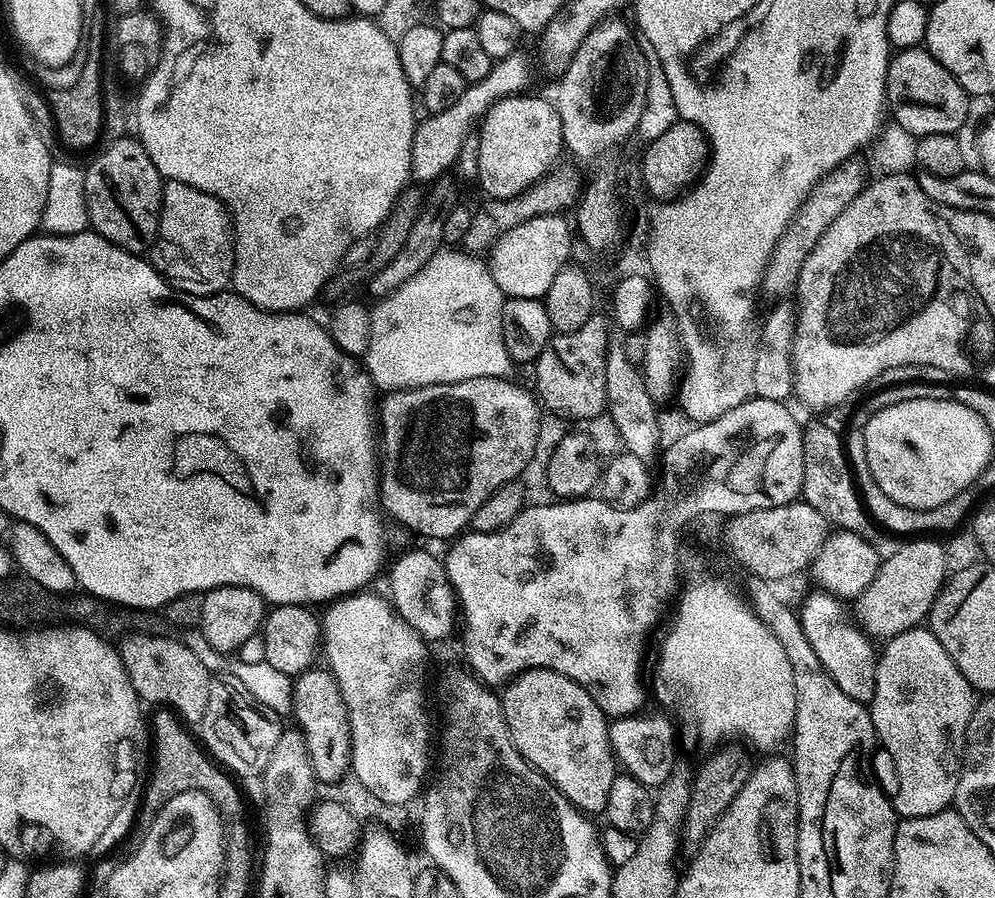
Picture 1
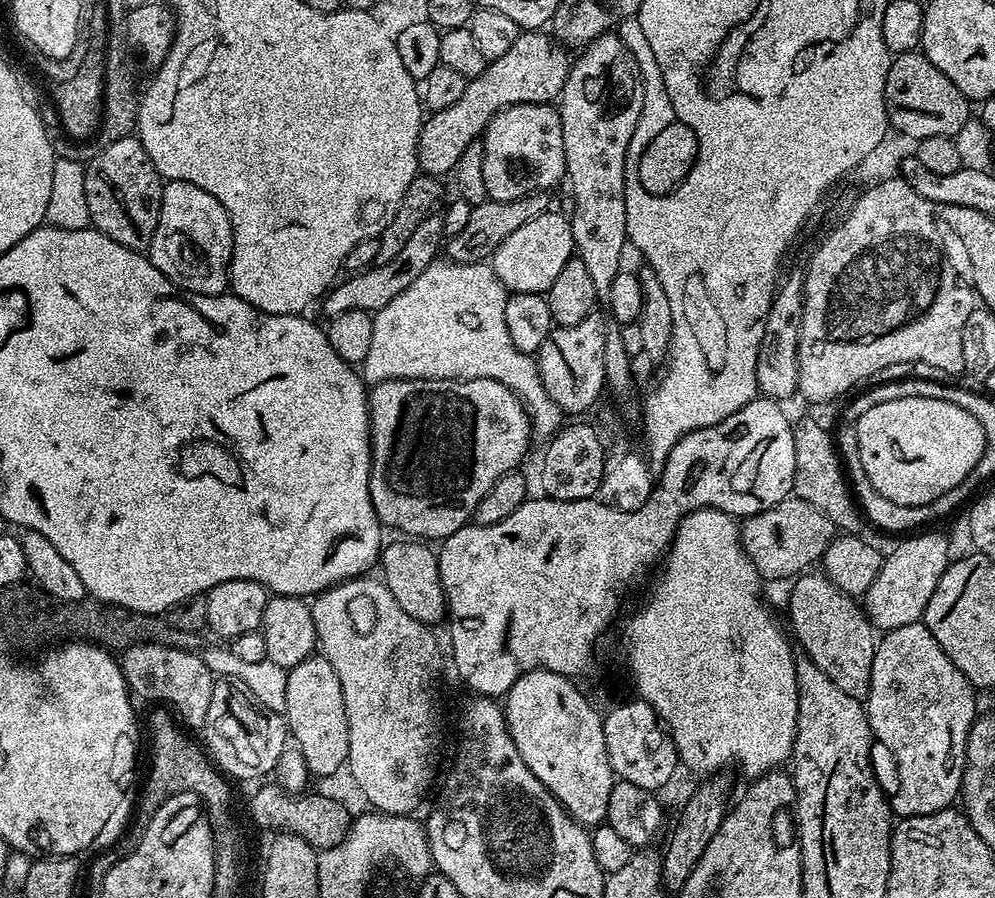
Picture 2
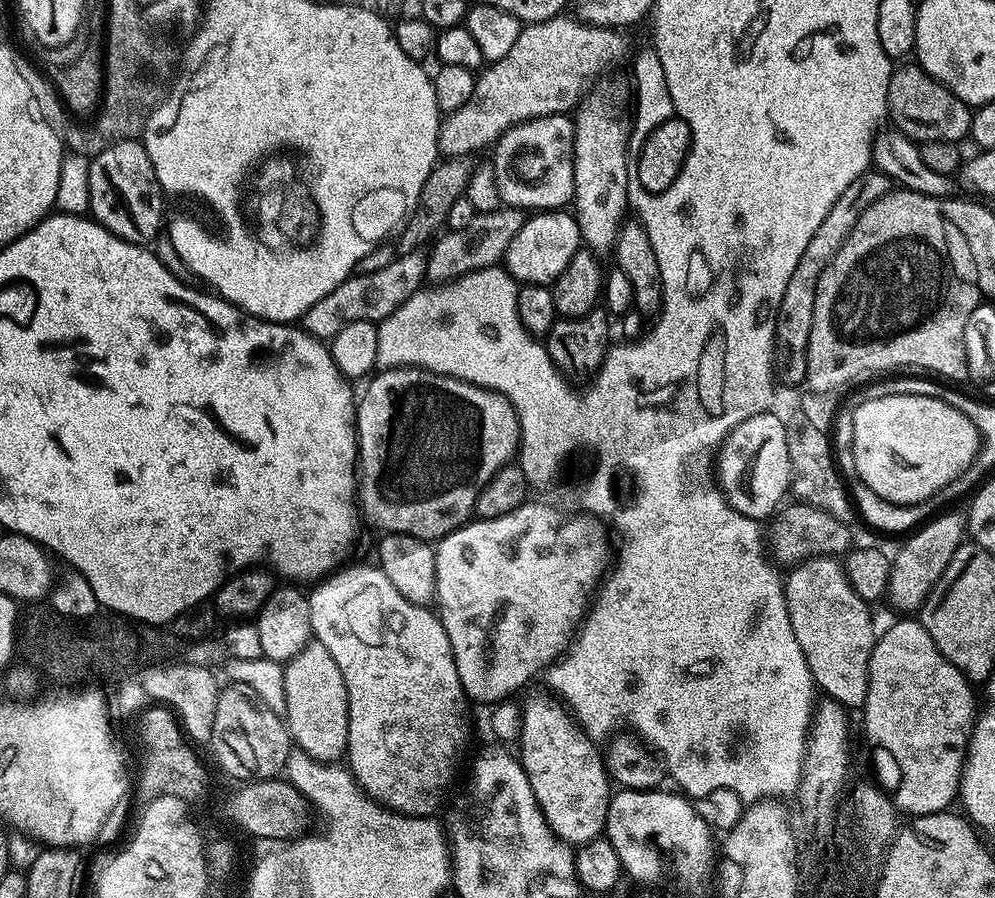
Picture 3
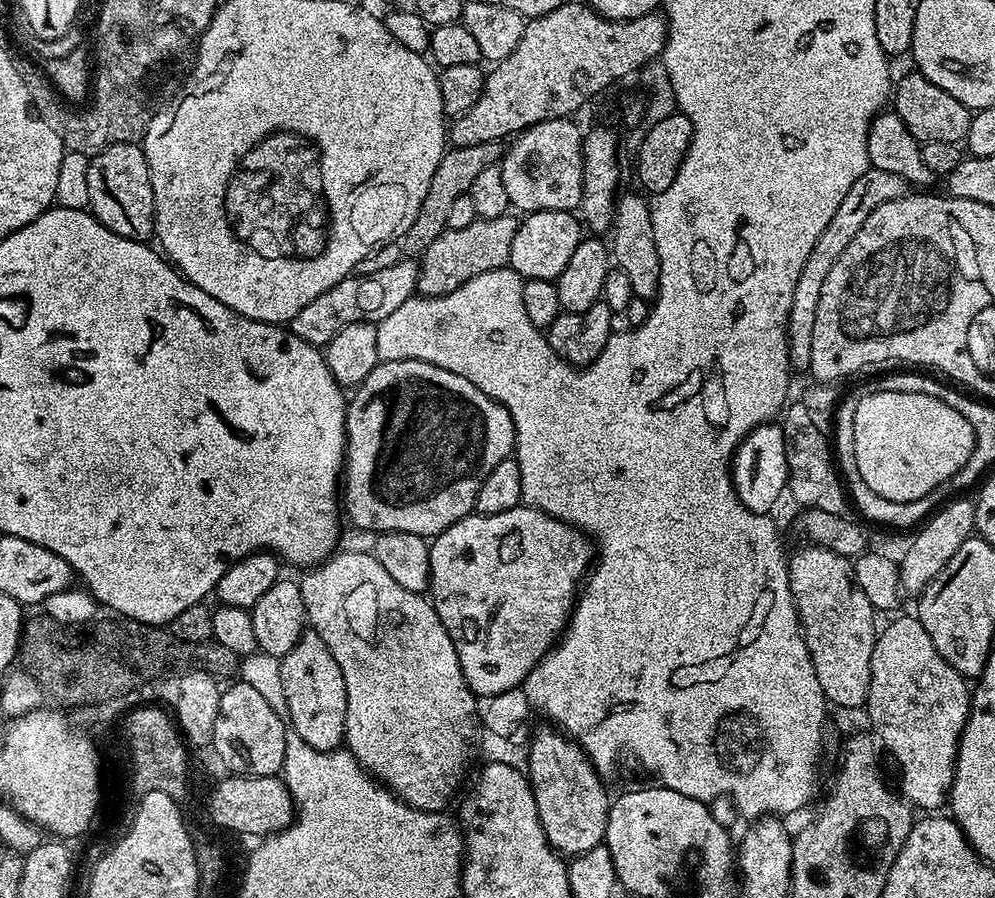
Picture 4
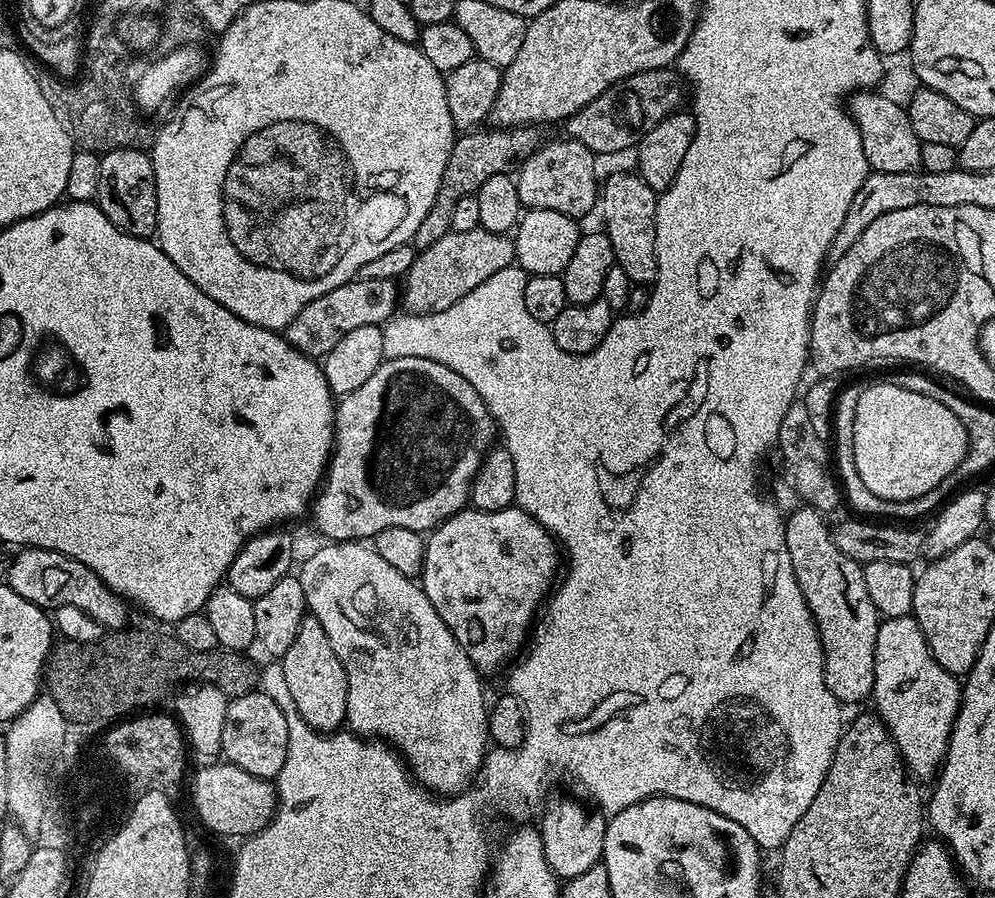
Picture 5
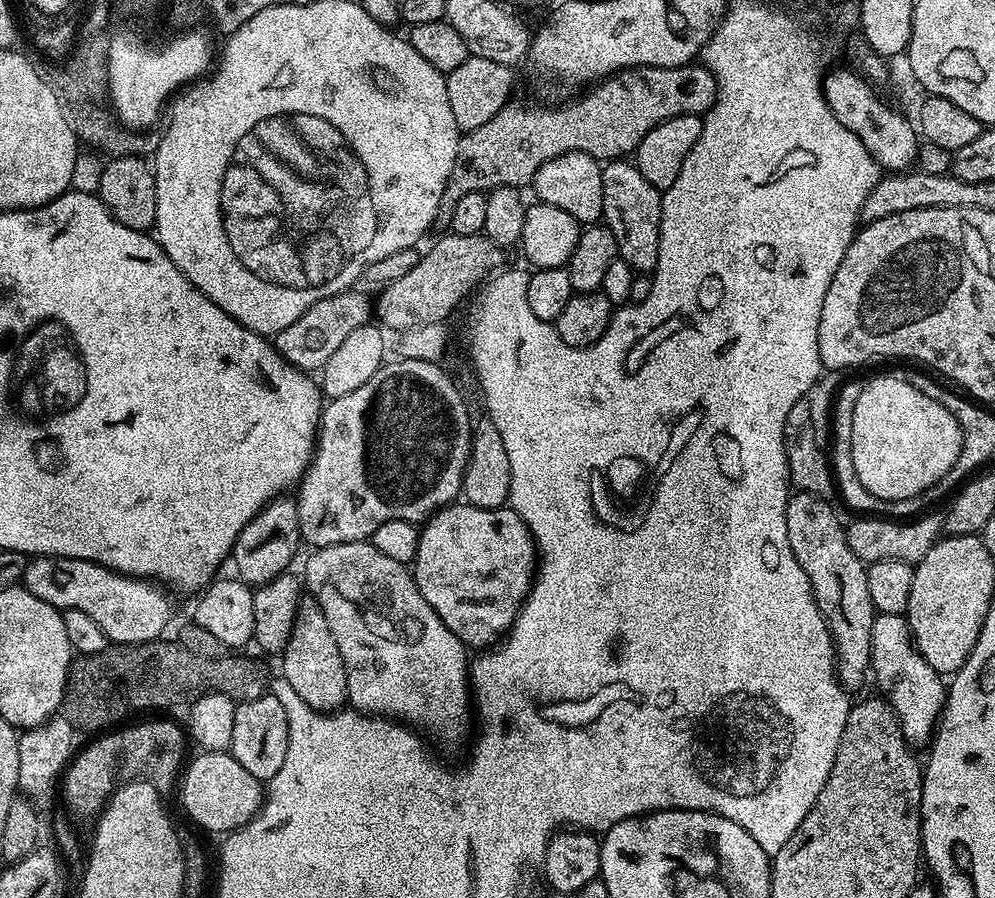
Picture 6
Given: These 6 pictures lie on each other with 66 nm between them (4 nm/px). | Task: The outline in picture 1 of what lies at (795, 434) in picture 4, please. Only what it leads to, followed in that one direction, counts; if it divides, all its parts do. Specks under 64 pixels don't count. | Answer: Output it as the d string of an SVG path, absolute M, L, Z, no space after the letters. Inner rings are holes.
M814 418L808 425L806 423L803 425L800 445L804 455L803 503L814 506L814 510L818 510L818 514L822 514L822 518L828 521L829 525L858 534L858 538L870 542L870 546L874 546L880 557L894 554L898 547L897 541L889 533L877 527L869 516L868 509L864 507L841 434L824 426L820 418Z

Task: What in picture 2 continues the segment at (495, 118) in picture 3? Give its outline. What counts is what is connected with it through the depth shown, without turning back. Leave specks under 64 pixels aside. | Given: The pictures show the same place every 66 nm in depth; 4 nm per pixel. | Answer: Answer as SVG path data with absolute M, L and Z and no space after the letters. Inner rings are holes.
M540 30L521 31L520 37L502 54L502 58L491 61L478 74L478 78L468 81L466 90L462 90L462 98L454 102L454 106L446 106L446 110L438 110L431 113L420 126L420 137L418 138L418 162L420 172L434 176L443 177L443 172L451 173L455 169L457 162L462 158L462 152L472 140L479 140L483 137L488 123L493 120L504 108L509 108L515 104L546 104L555 101L564 89L564 83L568 77L570 67L570 56L567 56L565 49L551 35Z

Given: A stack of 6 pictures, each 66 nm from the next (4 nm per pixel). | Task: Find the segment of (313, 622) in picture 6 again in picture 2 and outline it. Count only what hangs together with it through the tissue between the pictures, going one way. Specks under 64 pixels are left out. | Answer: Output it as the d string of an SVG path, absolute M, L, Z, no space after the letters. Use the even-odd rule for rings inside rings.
M313 654L305 658L301 664L288 669L286 678L286 727L291 739L302 750L302 758L306 758L306 766L313 777L328 776L331 772L343 769L348 763L350 750L350 730L346 718L346 698L342 698L342 682L338 682L338 674L334 674L334 666L322 654Z

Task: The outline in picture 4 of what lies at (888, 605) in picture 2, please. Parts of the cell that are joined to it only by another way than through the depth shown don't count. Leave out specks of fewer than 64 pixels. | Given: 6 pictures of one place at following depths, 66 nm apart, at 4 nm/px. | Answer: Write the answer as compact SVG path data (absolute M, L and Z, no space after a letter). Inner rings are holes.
M954 498L945 503L913 535L910 548L899 561L900 587L905 595L916 596L923 592L926 585L941 572L946 562L954 556L958 547L962 546L962 542L973 535L976 525L976 507L971 499L964 499L968 498Z

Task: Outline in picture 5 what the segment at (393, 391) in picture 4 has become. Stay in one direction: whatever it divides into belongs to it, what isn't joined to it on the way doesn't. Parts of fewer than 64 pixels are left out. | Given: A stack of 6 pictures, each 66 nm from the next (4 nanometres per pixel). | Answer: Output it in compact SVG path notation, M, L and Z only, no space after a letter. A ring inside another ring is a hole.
M394 358L385 359L384 363L358 386L349 396L343 397L334 408L334 447L326 475L314 497L310 508L310 517L316 523L316 528L328 542L368 542L382 530L390 530L390 526L402 526L405 530L414 530L421 534L431 533L433 528L449 520L454 514L465 511L472 495L472 483L482 466L484 457L488 455L497 439L496 421L492 419L490 410L484 399L462 378L462 374L454 374L450 366L442 366L442 362L434 362L430 358Z

